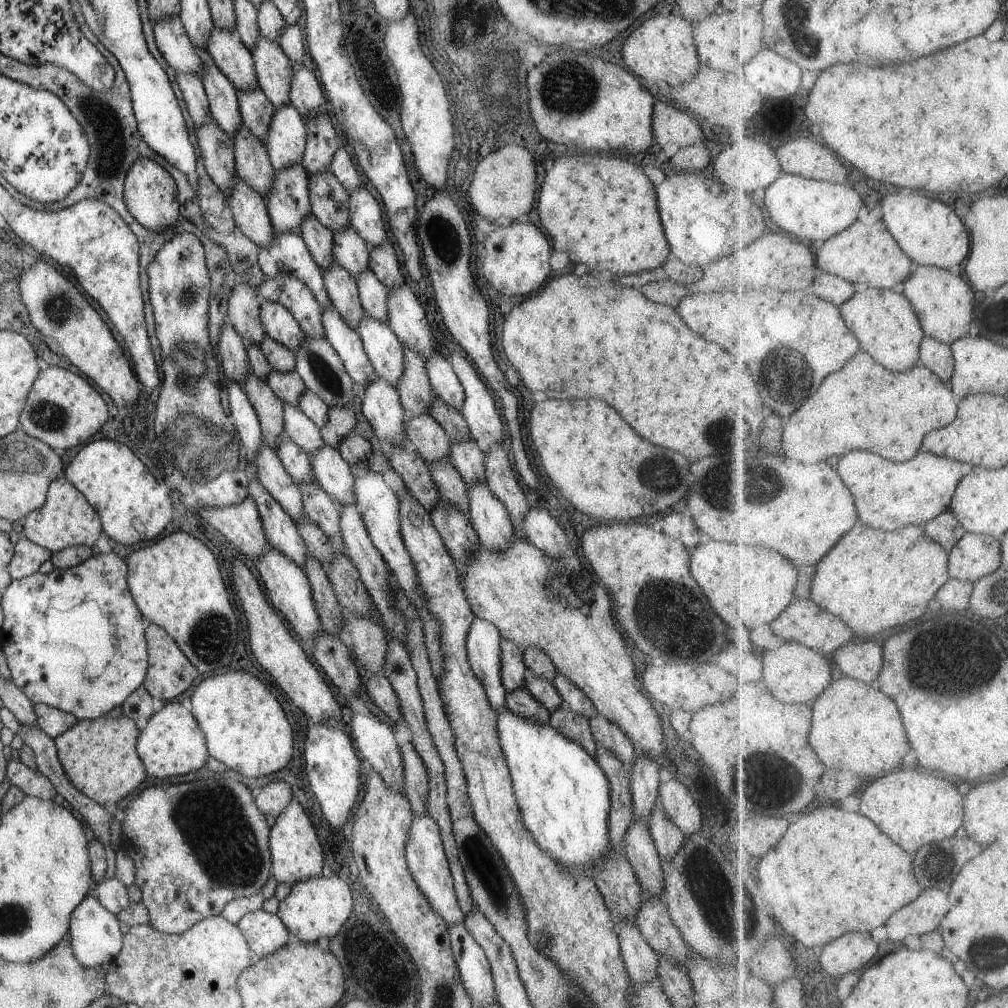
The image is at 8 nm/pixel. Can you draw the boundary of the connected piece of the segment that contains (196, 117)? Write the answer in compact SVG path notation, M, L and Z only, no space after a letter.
M177 74L176 80L195 128L202 128L204 124L212 122L208 97L198 74Z

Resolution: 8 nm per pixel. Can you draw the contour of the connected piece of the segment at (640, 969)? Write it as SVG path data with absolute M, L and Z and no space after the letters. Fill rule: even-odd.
M616 920L616 933L626 972L633 984L648 984L658 979L659 958L648 946L635 922Z

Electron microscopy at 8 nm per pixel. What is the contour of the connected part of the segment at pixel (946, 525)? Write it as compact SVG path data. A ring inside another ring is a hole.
M953 510L946 511L943 515L926 523L924 527L934 540L940 540L940 544L950 552L956 548L956 544L966 536L968 531Z

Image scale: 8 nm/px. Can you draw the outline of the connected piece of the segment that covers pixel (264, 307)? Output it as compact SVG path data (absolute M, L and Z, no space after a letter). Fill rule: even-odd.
M261 300L259 308L260 320L268 338L296 354L307 336L294 316L281 304L267 300Z

